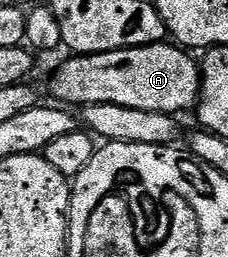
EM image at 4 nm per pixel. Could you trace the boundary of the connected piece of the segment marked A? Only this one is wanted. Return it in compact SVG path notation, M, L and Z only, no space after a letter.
M163 42L160 44L149 44L139 48L121 48L104 54L92 54L91 56L71 55L67 64L58 68L50 88L54 96L66 106L78 104L99 104L100 102L112 102L116 106L132 106L132 110L152 110L153 112L168 112L179 114L185 108L193 109L200 98L200 87L202 77L200 75L200 64L197 59L193 60L187 49L174 42Z

